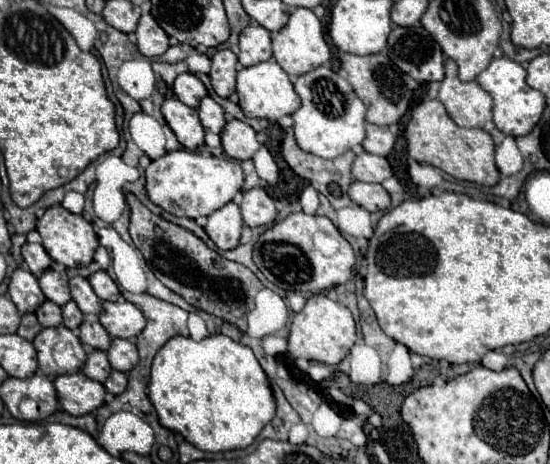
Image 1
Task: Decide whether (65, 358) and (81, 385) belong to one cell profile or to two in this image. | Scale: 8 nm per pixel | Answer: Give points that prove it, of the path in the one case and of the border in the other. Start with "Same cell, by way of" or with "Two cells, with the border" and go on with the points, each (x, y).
Two cells, with the border (54, 378), (60, 375), (72, 375), (72, 373), (78, 373), (78, 371), (82, 370)

